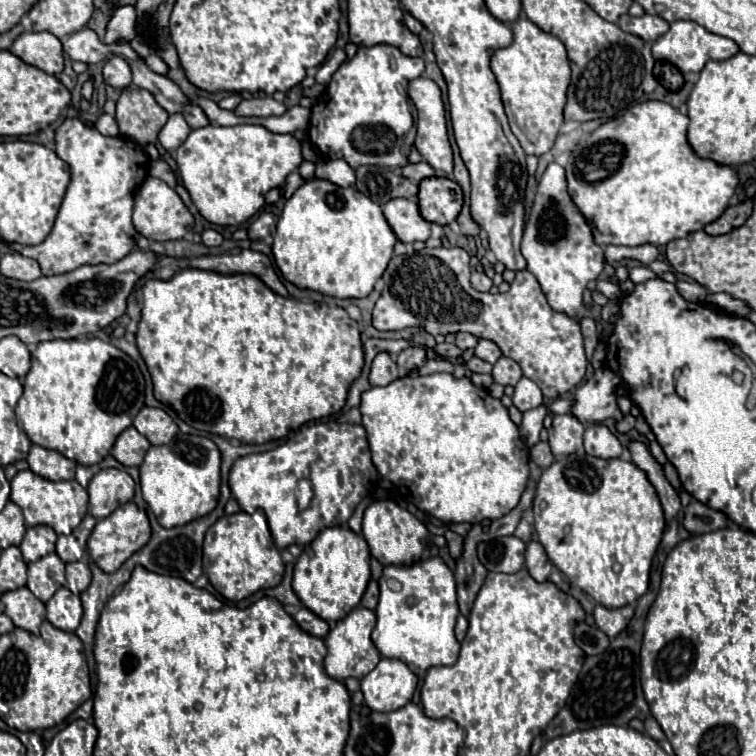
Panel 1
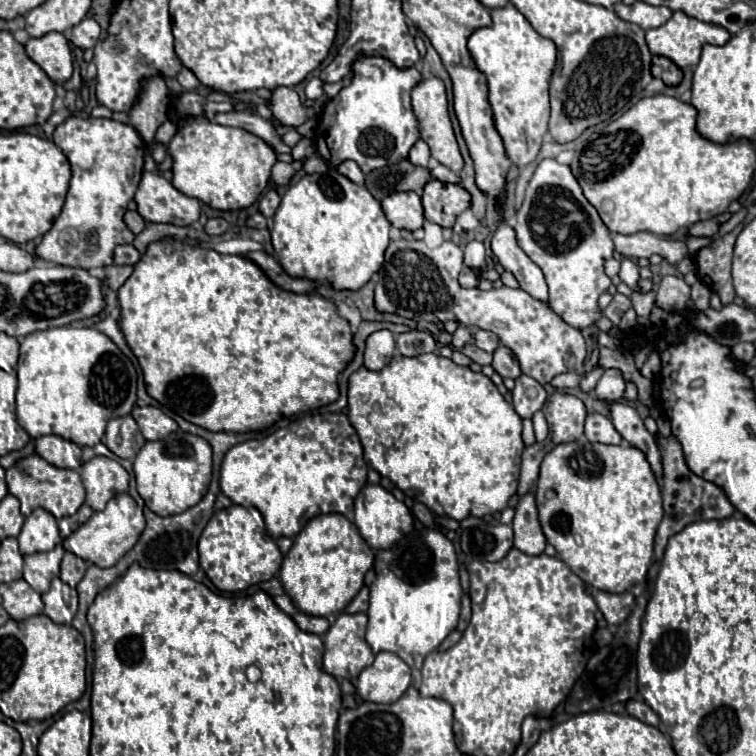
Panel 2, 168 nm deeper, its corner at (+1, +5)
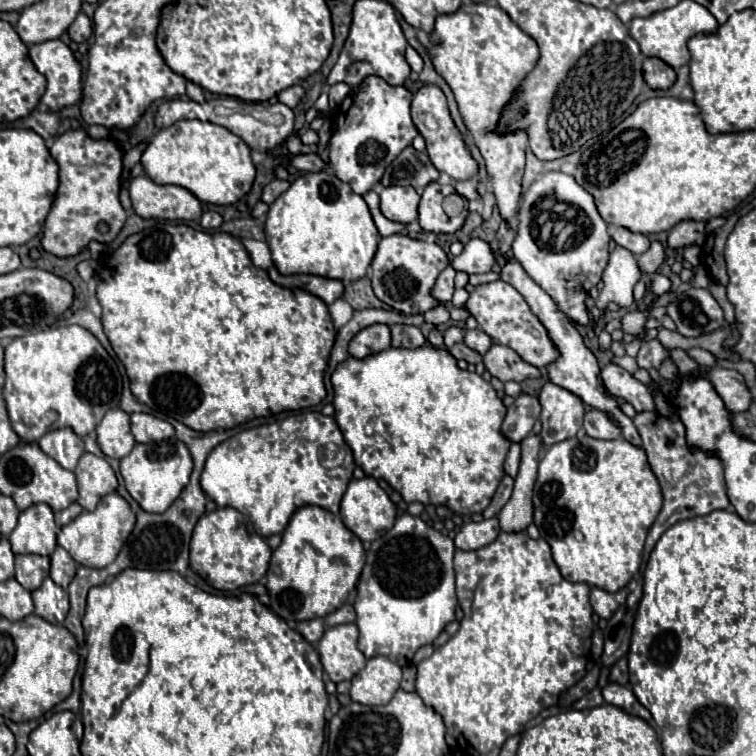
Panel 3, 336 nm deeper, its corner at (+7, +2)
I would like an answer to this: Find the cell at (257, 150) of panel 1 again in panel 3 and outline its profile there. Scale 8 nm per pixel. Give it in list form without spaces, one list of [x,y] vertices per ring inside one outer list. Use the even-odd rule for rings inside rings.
[[[181,120],[163,128],[149,140],[141,162],[155,184],[175,184],[187,188],[207,204],[235,204],[255,182],[255,164],[245,140],[223,126],[201,120]]]

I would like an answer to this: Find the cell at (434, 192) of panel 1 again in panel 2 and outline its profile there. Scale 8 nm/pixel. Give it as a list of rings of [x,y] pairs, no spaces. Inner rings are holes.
[[[431,179],[423,191],[425,219],[441,227],[453,227],[457,215],[469,207],[469,201],[471,195],[461,185]]]

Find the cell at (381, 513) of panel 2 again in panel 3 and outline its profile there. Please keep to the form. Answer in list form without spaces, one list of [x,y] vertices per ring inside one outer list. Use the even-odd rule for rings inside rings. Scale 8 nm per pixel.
[[[361,478],[361,480],[351,480],[351,484],[347,486],[343,500],[341,500],[341,520],[343,524],[355,534],[359,536],[359,540],[363,542],[373,542],[377,540],[383,532],[387,532],[387,528],[391,528],[391,524],[395,524],[395,504],[389,500],[389,496],[385,494],[385,490],[379,488],[375,478]]]

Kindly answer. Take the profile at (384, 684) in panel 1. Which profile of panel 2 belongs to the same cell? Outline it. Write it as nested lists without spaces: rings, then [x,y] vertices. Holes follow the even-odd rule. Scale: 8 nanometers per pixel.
[[[377,653],[373,665],[361,671],[357,693],[371,703],[393,703],[411,685],[409,665],[395,653]]]

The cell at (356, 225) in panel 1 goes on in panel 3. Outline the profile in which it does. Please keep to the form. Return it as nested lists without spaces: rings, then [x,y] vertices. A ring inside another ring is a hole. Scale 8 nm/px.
[[[321,170],[299,176],[287,192],[283,192],[275,204],[271,204],[265,222],[265,238],[273,254],[273,264],[281,274],[315,274],[323,278],[335,278],[355,282],[365,276],[379,244],[379,232],[365,200],[351,190],[347,182]]]

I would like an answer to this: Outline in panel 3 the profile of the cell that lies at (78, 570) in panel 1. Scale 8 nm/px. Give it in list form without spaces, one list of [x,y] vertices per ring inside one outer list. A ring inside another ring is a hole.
[[[57,546],[57,550],[51,554],[51,578],[55,580],[55,584],[67,588],[75,578],[75,572],[77,562],[61,546]]]

